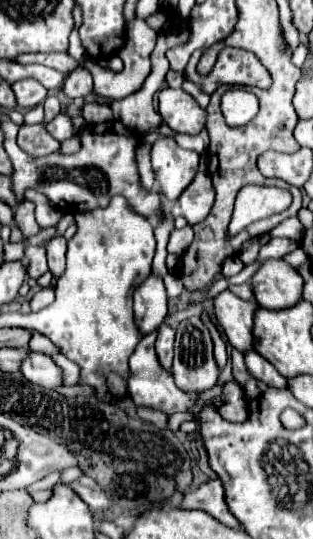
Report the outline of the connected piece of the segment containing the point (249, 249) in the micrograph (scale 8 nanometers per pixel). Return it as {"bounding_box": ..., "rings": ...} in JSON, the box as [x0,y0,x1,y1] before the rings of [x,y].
{"bounding_box":[240,235,270,263],"rings":[[[262,235],[262,237],[256,237],[256,239],[246,241],[244,247],[242,247],[242,251],[240,251],[240,259],[242,259],[244,263],[254,263],[256,257],[258,257],[260,247],[262,247],[266,241],[270,241],[268,235]]]}

